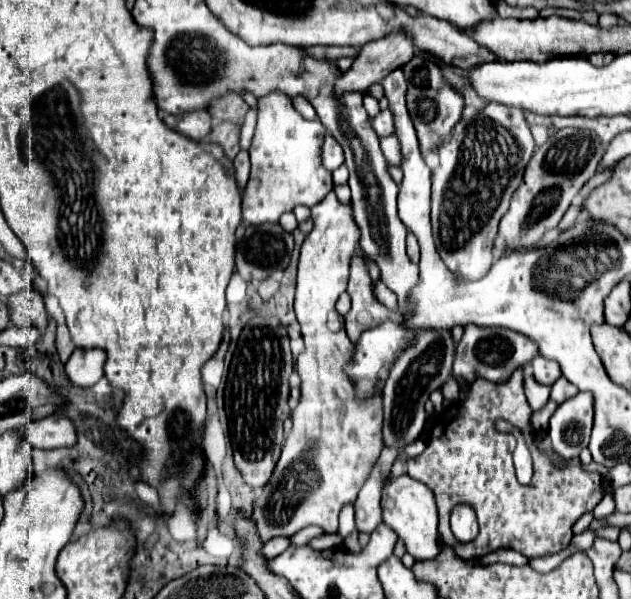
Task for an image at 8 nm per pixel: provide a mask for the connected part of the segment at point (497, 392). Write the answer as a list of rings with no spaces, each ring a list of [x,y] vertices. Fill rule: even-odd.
[[[516,369],[504,383],[478,379],[470,385],[466,399],[448,405],[430,431],[428,445],[422,455],[408,459],[408,475],[428,485],[436,495],[440,513],[438,533],[446,545],[452,545],[462,559],[478,559],[490,549],[514,549],[522,555],[540,557],[558,553],[572,539],[574,521],[592,511],[604,497],[604,479],[600,473],[584,471],[580,459],[562,459],[564,467],[552,463],[536,445],[534,429],[530,423],[532,409],[524,395],[522,369]],[[502,417],[516,425],[534,459],[534,477],[528,485],[520,485],[514,473],[512,451],[516,437],[498,433],[494,421]],[[466,503],[476,509],[480,533],[474,541],[460,545],[450,531],[450,507]]]

